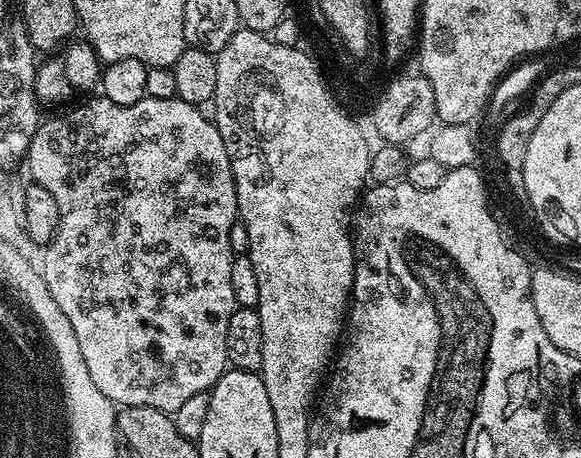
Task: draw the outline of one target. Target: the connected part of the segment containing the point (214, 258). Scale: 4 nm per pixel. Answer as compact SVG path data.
M103 96L95 97L81 106L73 105L68 108L73 110L65 114L56 114L48 119L45 117L29 142L26 155L28 178L54 196L60 213L56 234L43 251L42 273L46 288L50 288L50 296L54 296L58 308L66 312L66 320L70 320L74 327L74 336L78 336L82 356L86 359L86 368L90 368L95 386L107 401L117 402L120 408L145 406L174 412L182 408L190 396L211 391L230 366L226 356L226 327L230 325L230 316L237 307L234 287L230 285L230 268L234 257L230 246L230 228L238 221L236 181L230 168L230 156L216 123L206 120L198 106L192 106L181 98L154 100L145 96L138 100L138 104L123 106Z

